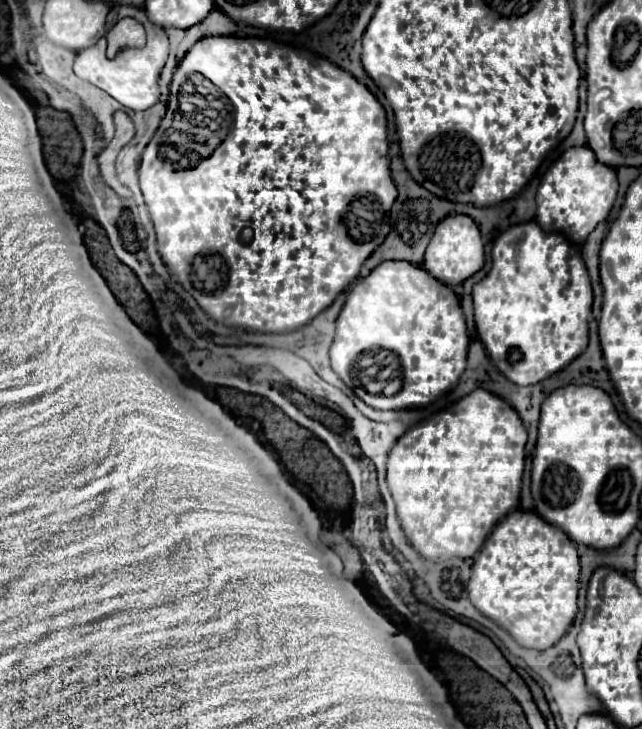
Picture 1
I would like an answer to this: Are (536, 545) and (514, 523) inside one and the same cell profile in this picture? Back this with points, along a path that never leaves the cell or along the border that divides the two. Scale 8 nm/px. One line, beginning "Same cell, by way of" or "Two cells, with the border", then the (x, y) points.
Same cell, by way of (532, 546)

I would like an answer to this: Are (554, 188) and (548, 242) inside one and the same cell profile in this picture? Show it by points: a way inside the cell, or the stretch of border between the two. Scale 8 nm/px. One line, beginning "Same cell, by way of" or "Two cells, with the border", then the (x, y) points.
Two cells, with the border (535, 220), (536, 223), (538, 223), (538, 225), (545, 232), (559, 233), (565, 235), (573, 244), (576, 244), (580, 247)

